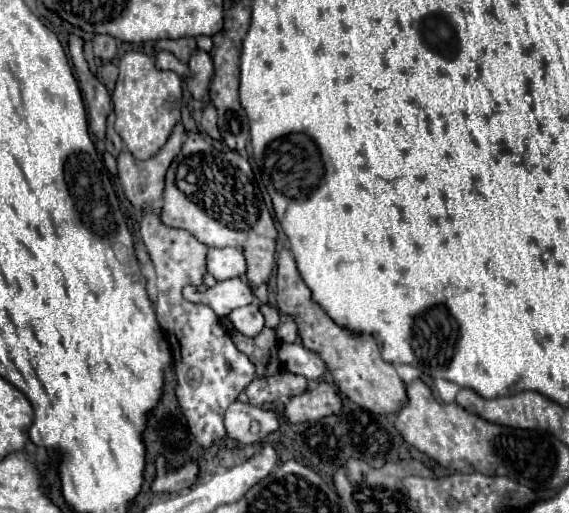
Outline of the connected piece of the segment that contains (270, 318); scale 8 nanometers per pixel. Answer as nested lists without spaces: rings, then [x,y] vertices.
[[[261,304],[259,310],[261,310],[261,314],[263,314],[263,318],[265,318],[265,324],[267,324],[269,328],[277,328],[277,326],[279,326],[279,312],[277,312],[275,306],[271,306],[271,304]]]

